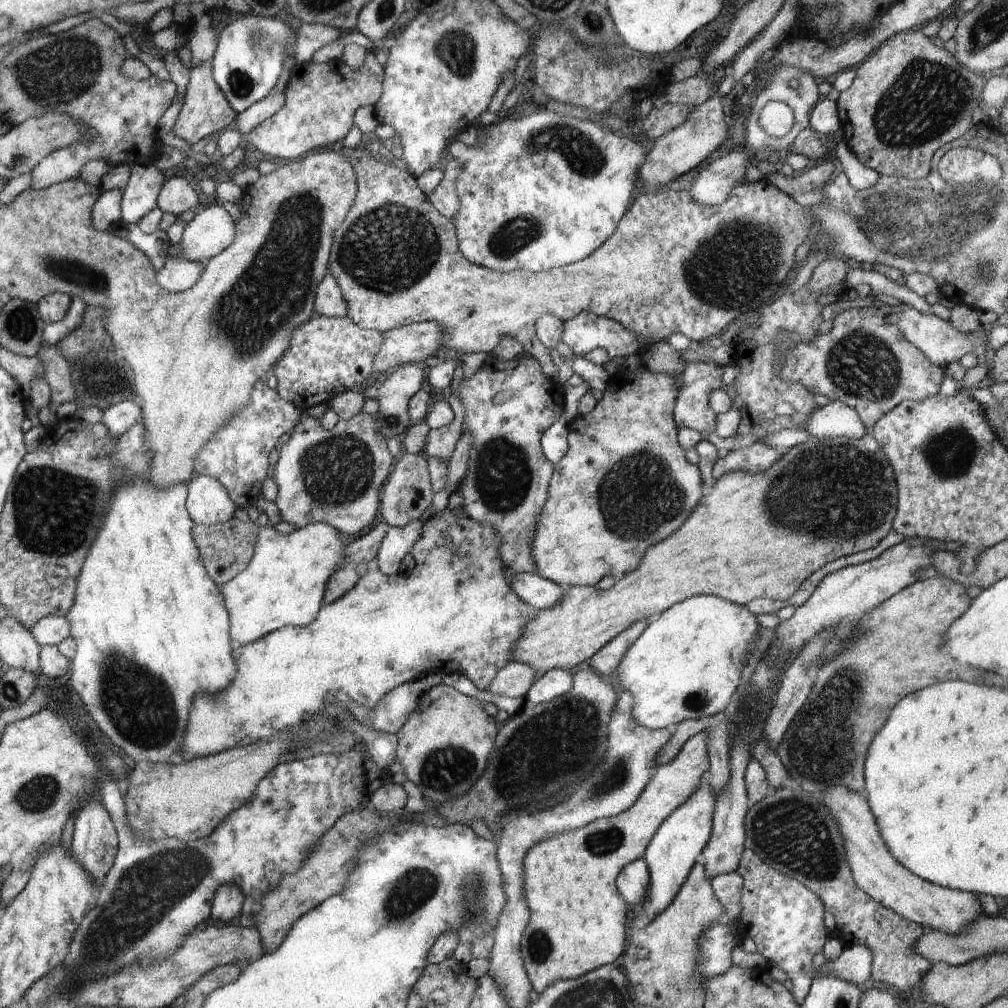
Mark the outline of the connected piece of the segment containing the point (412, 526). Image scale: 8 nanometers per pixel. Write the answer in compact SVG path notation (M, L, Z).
M410 521L403 527L389 527L377 552L377 565L383 575L398 573L400 562L422 534L423 523Z

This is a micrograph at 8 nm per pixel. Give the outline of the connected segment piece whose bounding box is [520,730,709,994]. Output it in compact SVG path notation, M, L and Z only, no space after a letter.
M701 730L698 734L690 737L684 746L680 749L680 752L674 757L673 761L666 763L665 765L660 765L658 768L652 768L650 780L646 785L646 788L642 791L642 794L638 797L638 800L631 806L628 810L625 810L622 814L616 815L615 817L606 817L595 820L586 826L580 827L579 829L573 831L564 831L563 833L558 833L552 835L551 837L545 838L535 845L530 847L530 850L525 854L523 858L523 891L525 894L525 901L530 908L530 922L528 926L524 929L521 938L521 957L523 960L523 967L525 968L525 973L527 974L528 980L530 981L531 988L536 990L538 994L542 994L544 989L551 985L554 981L565 981L570 979L575 979L584 974L588 974L590 971L596 970L604 965L612 965L619 962L618 957L625 950L624 942L626 942L626 910L627 904L624 899L620 896L619 890L616 886L616 879L620 870L624 868L629 862L643 858L646 847L650 844L652 837L657 833L660 825L680 806L683 805L698 789L703 780L703 776L706 776L706 772L709 767L709 756L707 737L709 734L707 730Z

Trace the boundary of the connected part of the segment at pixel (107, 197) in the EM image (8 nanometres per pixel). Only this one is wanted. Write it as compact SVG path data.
M102 191L93 206L91 224L94 230L106 232L121 220L122 191Z

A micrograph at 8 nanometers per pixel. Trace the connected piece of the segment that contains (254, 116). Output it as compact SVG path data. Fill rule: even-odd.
M284 92L268 93L266 98L259 100L249 106L244 112L241 112L233 124L240 134L249 133L253 128L268 120L273 114L284 106L285 96Z

